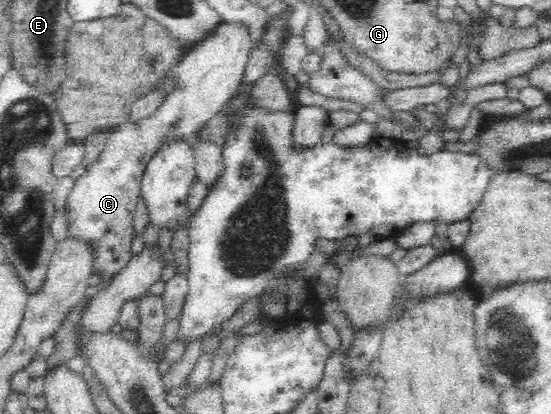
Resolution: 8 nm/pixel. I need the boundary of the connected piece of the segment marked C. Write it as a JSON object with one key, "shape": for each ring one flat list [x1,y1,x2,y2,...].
{"shape":[[223,22,213,35,188,48,181,60,170,67,169,73,175,73,178,78,177,86,149,116,123,120,105,132,105,146,101,148,97,160,85,165,83,174,74,179,64,206,67,220,66,240,82,244,82,247,90,252,90,275,99,276,103,282,102,280,115,278,128,268,129,262,134,258,131,246,136,210,140,202,140,182,148,162,161,150,161,147,168,146,169,143,186,142,193,145,194,133,201,128,201,124,205,124,205,120,209,120,215,112,219,112,219,108,242,86,251,51,248,29,241,24]]}

